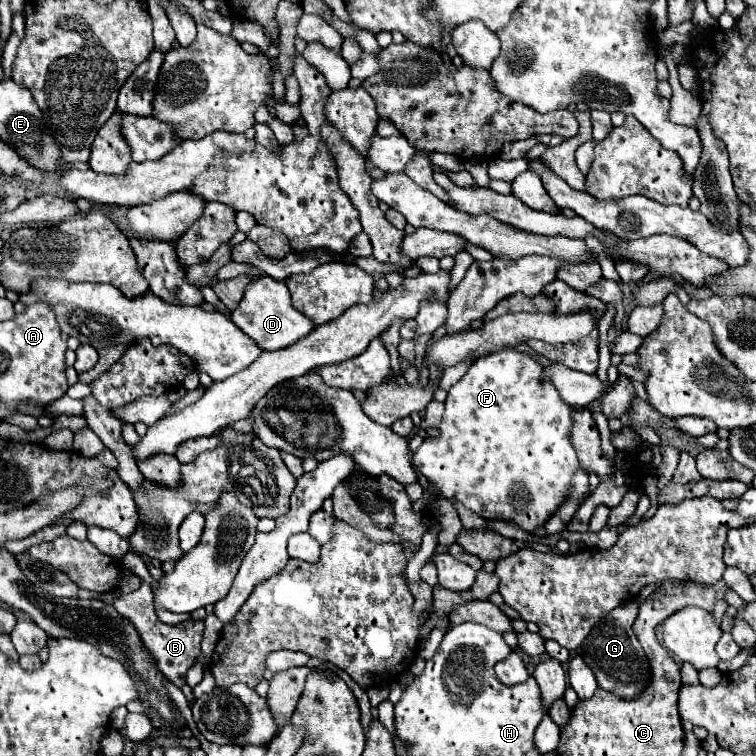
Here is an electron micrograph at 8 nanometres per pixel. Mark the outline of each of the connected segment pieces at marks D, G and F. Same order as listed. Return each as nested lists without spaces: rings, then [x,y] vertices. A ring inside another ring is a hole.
[[[263,275],[261,279],[255,279],[251,281],[251,285],[247,285],[247,293],[243,295],[243,301],[239,303],[239,307],[231,313],[231,319],[243,333],[255,339],[259,347],[263,347],[265,351],[291,347],[293,343],[307,337],[317,327],[309,317],[303,317],[303,313],[299,313],[293,307],[291,293],[285,281],[277,281],[269,275]]]
[[[625,607],[613,609],[603,621],[599,621],[599,625],[591,629],[581,647],[581,657],[595,673],[599,687],[609,693],[615,693],[621,699],[635,699],[647,689],[651,681],[651,661],[647,659],[641,643],[637,641],[631,629],[635,617],[637,617],[635,609]]]
[[[497,351],[479,357],[449,389],[439,425],[441,435],[425,439],[413,453],[413,461],[437,487],[441,497],[459,501],[485,519],[503,519],[525,531],[533,531],[557,511],[567,495],[573,473],[579,469],[575,449],[567,437],[571,425],[571,407],[561,401],[551,381],[543,377],[543,367],[527,353]]]

